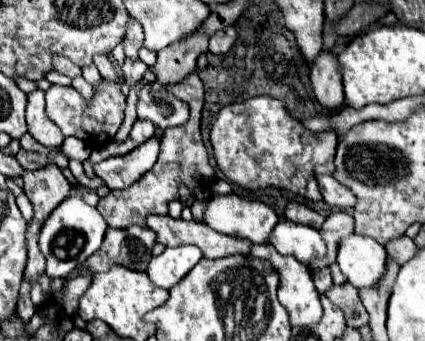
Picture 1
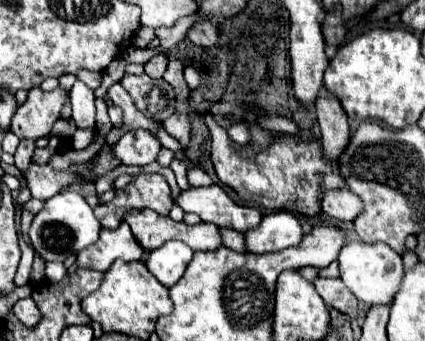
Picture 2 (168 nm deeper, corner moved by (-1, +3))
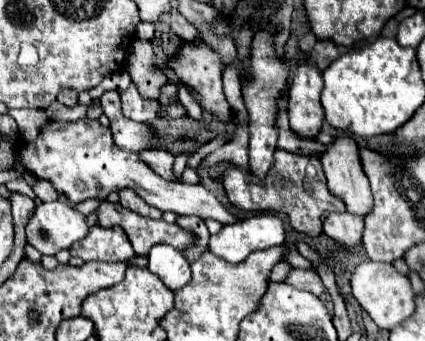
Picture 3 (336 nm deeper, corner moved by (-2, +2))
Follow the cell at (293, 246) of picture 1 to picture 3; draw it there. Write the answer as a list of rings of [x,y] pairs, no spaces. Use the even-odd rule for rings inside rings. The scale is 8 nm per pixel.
[[[258,214],[242,222],[224,226],[218,234],[210,236],[208,250],[216,256],[238,264],[256,250],[280,246],[286,240],[286,228],[276,214]]]

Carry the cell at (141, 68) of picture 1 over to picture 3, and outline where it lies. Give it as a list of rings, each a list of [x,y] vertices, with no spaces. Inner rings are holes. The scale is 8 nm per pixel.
[[[130,84],[122,94],[122,110],[124,116],[136,120],[136,122],[154,122],[160,118],[160,102],[158,100],[146,100],[140,96],[136,84]]]

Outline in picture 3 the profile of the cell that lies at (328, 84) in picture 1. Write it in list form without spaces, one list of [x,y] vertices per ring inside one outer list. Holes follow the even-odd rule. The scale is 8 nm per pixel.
[[[336,136],[320,156],[328,190],[344,200],[346,210],[366,216],[372,208],[370,182],[362,172],[358,144],[350,136]]]

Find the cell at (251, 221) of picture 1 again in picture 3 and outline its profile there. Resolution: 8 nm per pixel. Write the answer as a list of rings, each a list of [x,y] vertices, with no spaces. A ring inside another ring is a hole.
[[[82,118],[78,122],[48,122],[40,130],[36,142],[18,142],[18,154],[22,156],[28,172],[36,174],[38,178],[50,180],[58,194],[68,198],[72,204],[84,202],[88,198],[106,200],[110,192],[116,192],[120,188],[132,188],[150,206],[156,206],[162,212],[174,212],[178,216],[194,214],[202,220],[218,220],[220,224],[238,222],[238,218],[230,214],[228,208],[206,186],[168,182],[156,176],[134,152],[118,150],[112,140],[110,128],[104,128],[98,120]]]

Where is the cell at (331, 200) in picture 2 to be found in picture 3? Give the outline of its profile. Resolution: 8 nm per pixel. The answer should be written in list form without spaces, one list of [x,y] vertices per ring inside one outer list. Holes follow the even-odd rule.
[[[332,212],[324,220],[324,232],[332,240],[348,246],[350,250],[360,242],[362,230],[364,230],[364,218],[360,218],[358,214]]]

